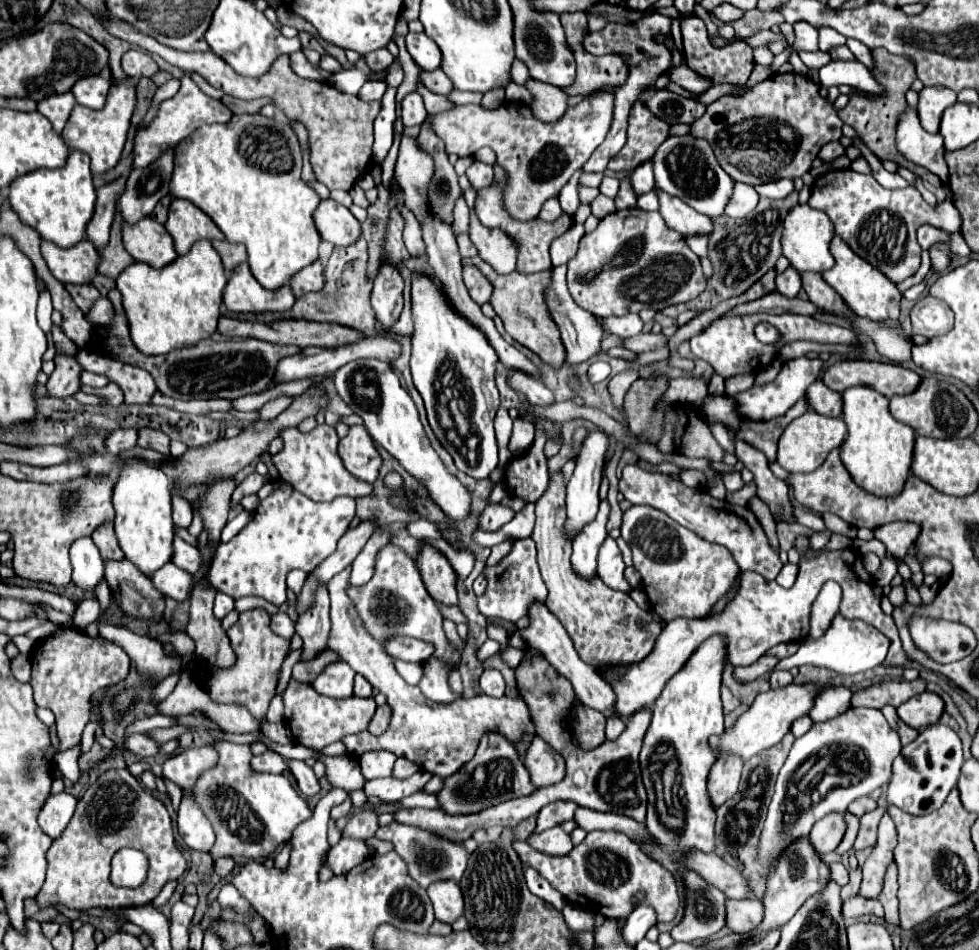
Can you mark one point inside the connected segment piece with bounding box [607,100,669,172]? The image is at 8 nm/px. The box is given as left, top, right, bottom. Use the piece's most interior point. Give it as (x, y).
(645, 132)

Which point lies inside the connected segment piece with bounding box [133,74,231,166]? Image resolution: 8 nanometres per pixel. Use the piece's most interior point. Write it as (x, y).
(177, 117)

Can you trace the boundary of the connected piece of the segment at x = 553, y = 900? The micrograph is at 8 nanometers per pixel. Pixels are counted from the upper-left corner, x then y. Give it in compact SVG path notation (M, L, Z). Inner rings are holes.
M523 866L523 872L525 872L527 886L529 886L529 890L531 890L535 896L539 896L541 900L557 906L557 910L563 910L563 906L567 904L565 898L563 898L545 878L541 878L531 866Z

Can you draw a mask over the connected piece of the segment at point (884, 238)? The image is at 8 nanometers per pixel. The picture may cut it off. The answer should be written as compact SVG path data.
M851 168L831 170L815 178L809 206L823 210L833 222L835 234L841 236L857 256L883 272L893 284L903 282L919 270L921 248L917 246L915 232L921 224L947 228L951 232L959 232L961 228L961 216L951 200L931 206L913 186L905 190L887 190L879 186L871 174L859 174Z

